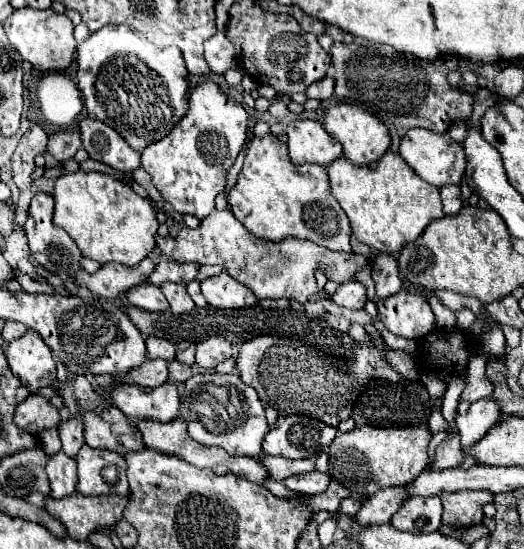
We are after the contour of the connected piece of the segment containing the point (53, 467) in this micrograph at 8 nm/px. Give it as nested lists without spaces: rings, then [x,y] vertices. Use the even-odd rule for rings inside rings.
[[[56,452],[54,456],[48,458],[46,474],[50,478],[50,488],[52,488],[50,498],[64,498],[76,492],[78,476],[76,476],[74,458],[66,456],[64,452]]]

